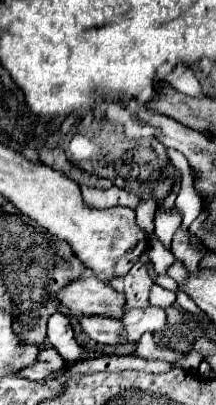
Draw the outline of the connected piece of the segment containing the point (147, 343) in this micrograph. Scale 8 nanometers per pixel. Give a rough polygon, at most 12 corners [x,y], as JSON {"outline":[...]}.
{"outline":[[145,331],[137,355],[145,359],[179,361],[183,355],[153,345],[153,335]]}

